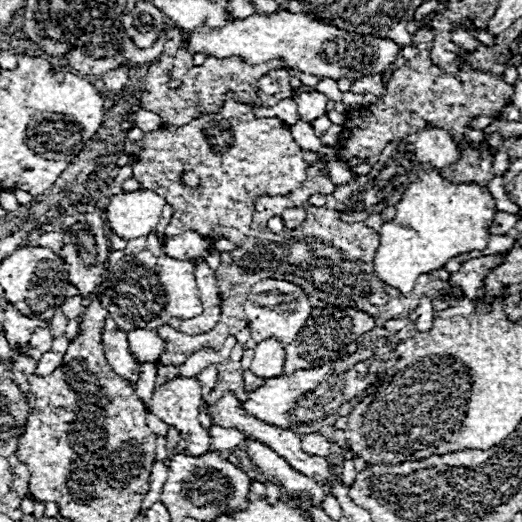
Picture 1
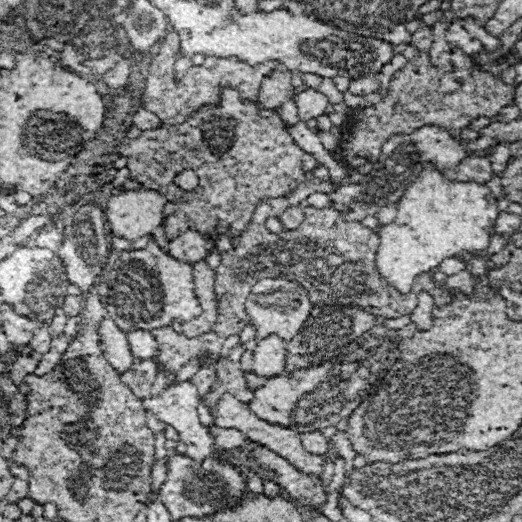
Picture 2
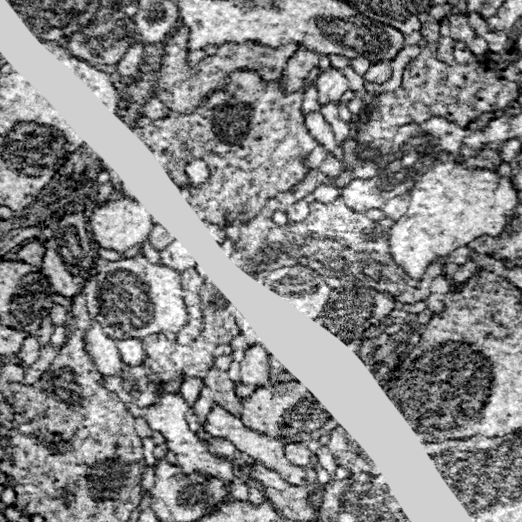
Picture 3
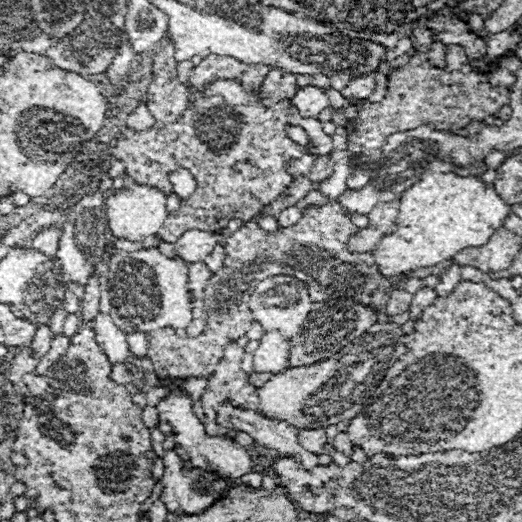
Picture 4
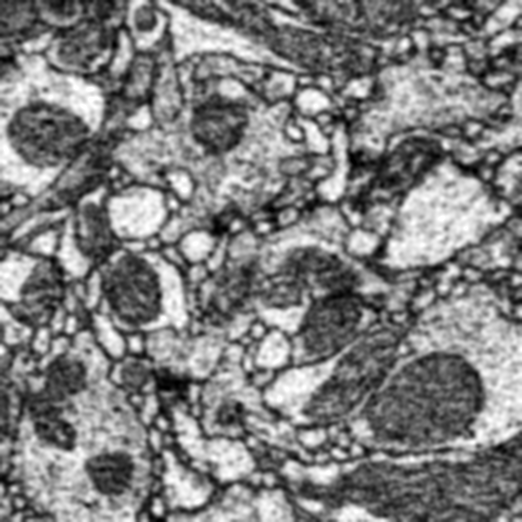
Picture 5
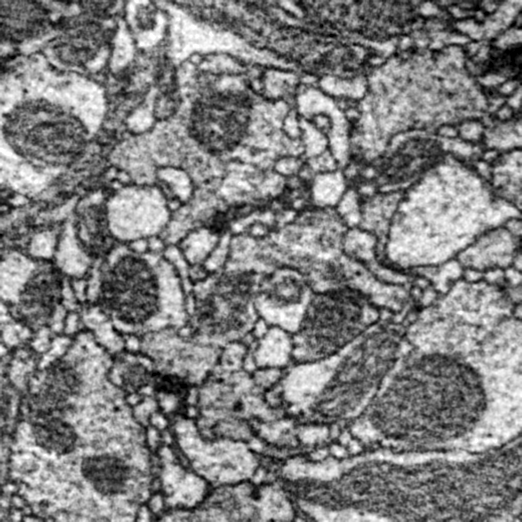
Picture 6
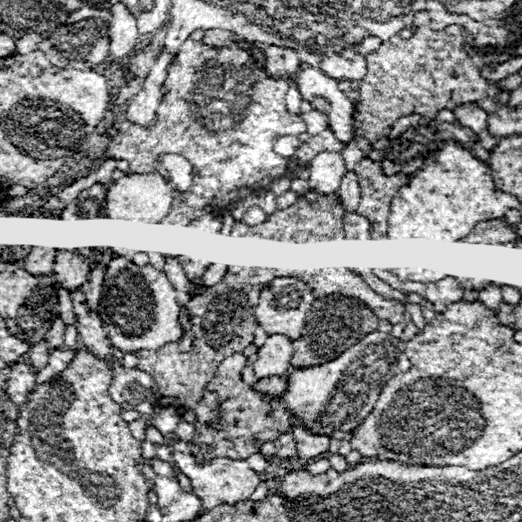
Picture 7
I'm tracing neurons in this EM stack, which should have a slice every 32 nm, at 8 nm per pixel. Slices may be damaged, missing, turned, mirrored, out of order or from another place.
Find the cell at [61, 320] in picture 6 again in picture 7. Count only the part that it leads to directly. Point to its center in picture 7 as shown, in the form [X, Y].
[56, 336]

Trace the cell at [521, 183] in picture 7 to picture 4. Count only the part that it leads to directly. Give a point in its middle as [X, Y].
[520, 181]

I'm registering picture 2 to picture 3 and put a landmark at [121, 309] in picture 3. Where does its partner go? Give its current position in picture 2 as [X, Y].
[131, 301]

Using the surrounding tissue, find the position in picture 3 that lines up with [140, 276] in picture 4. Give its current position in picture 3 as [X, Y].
[129, 285]

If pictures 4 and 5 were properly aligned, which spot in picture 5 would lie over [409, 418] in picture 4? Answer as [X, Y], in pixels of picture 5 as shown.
[409, 418]

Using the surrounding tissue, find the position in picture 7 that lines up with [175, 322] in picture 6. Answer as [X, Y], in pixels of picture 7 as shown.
[174, 339]

